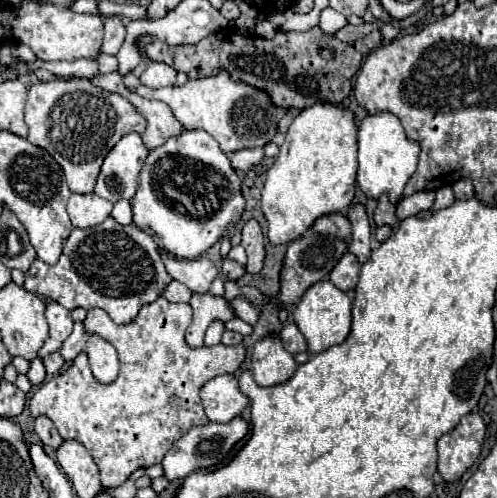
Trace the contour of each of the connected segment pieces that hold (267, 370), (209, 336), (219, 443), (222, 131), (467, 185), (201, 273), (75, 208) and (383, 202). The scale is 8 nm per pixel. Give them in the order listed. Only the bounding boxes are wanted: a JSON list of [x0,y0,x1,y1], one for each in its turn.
[[250,337,296,387],[204,321,224,347],[162,417,248,481],[134,71,276,155],[452,178,474,199],[158,247,218,293],[68,193,112,229],[374,195,400,231]]

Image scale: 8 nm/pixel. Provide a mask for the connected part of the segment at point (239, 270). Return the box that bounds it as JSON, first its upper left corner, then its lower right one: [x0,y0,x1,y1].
[222,261,246,281]

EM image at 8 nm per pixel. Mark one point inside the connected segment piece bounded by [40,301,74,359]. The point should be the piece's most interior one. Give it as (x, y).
(59, 319)

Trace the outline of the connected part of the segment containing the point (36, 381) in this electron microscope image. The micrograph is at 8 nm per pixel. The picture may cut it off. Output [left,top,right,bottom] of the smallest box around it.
[26,359,46,385]

